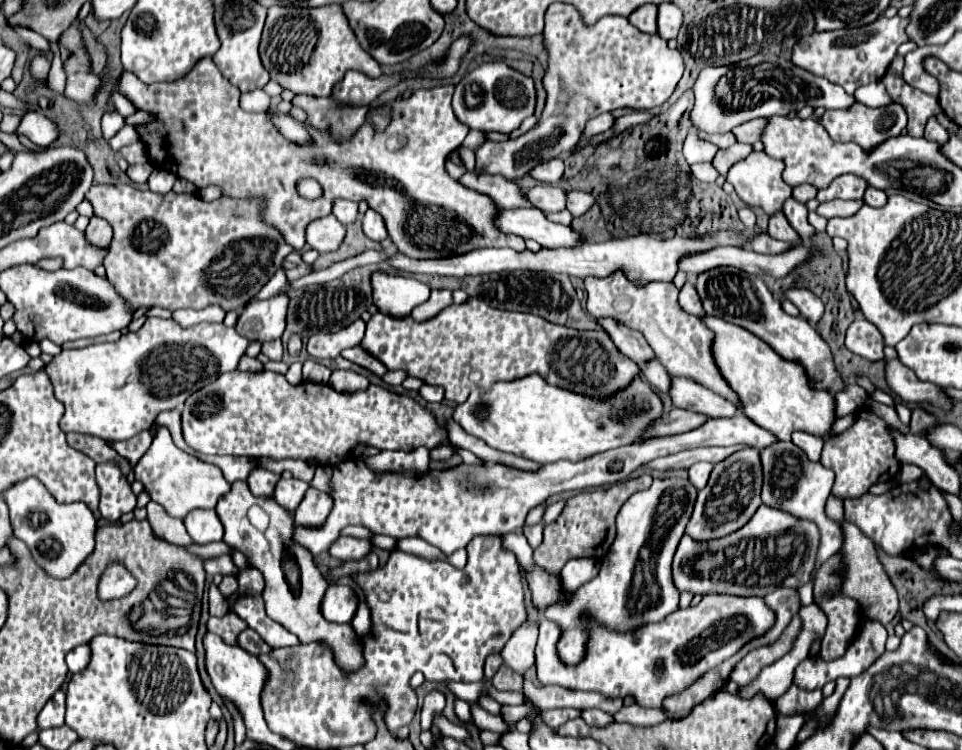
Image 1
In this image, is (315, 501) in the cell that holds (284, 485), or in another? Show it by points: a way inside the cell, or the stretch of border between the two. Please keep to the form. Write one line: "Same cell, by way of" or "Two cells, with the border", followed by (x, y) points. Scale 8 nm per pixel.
Two cells, with the border (294, 516), (295, 509), (297, 509), (299, 503), (301, 503), (301, 501), (303, 500), (303, 497), (306, 496), (307, 489), (310, 486)

